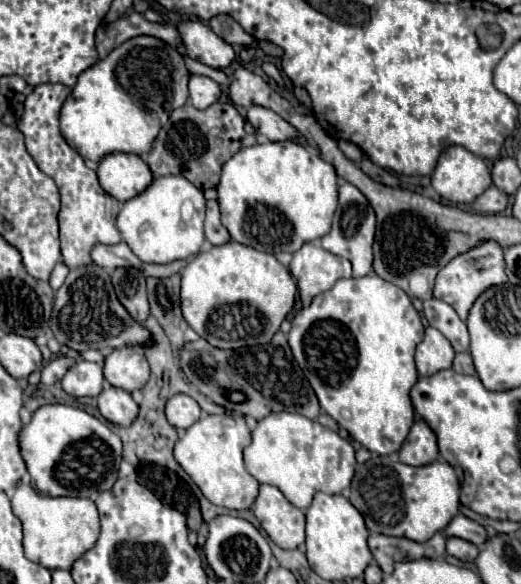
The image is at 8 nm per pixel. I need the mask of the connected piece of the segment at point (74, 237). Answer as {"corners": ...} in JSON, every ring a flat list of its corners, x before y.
{"corners":[[43,83,37,85,25,99,25,113,19,119,17,127,25,135,25,145,37,167,49,175,61,193,61,213,59,213,59,233,61,233,61,255,67,267,79,267,91,263,89,251,95,243,119,243,121,233,115,225,117,211,121,203,103,191,99,185,97,173,89,169,83,157,65,143,65,137,59,129,59,115,65,99,69,97,71,87,61,83]]}

